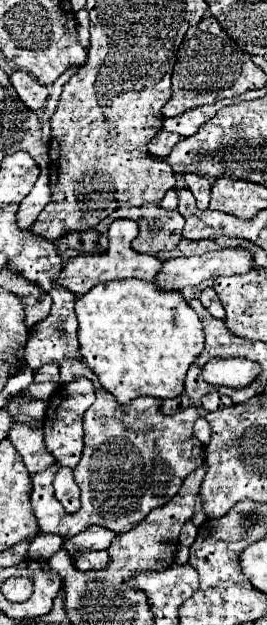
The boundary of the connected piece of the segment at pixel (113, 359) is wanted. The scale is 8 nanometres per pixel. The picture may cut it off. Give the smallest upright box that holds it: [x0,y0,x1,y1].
[75,280,203,404]

